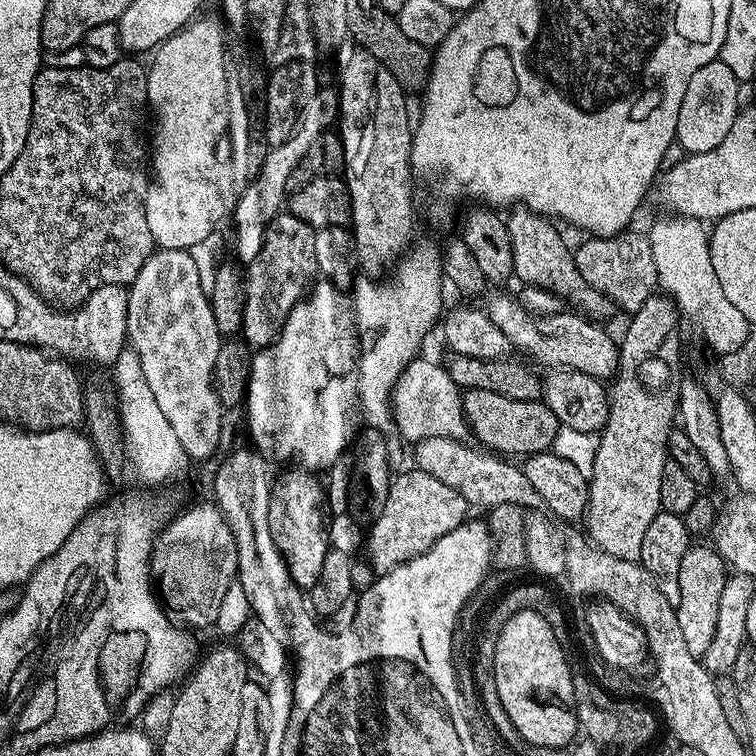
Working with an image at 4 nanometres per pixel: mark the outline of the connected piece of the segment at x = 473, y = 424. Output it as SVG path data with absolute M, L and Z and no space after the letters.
M469 388L463 393L464 419L467 420L471 435L481 440L493 453L508 458L527 458L538 452L547 452L553 447L561 425L543 399L514 401L502 394L489 390Z

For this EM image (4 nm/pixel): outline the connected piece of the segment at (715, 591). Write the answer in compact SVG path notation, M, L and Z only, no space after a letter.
M690 546L686 554L682 554L682 566L678 569L680 601L676 604L676 617L678 626L682 626L682 639L686 641L686 647L690 654L698 658L703 658L706 650L710 650L710 641L714 639L714 626L718 626L718 602L722 602L722 590L728 578L724 557L715 547Z

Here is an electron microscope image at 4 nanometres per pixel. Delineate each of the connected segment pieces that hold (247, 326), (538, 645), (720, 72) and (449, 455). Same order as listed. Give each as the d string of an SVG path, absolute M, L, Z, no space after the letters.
M289 214L275 216L266 226L258 258L251 260L246 268L243 343L253 350L267 348L274 343L290 310L294 310L294 306L305 299L317 276L314 229L306 221L300 221Z
M534 610L513 611L510 622L502 626L500 656L498 658L498 679L500 695L514 730L522 734L525 745L533 744L539 748L565 748L572 742L576 733L576 703L574 702L573 665L568 665L566 649L560 644L560 637L550 630L550 622Z
M714 59L702 70L690 78L690 86L686 86L686 94L682 98L682 110L678 110L678 126L675 143L684 150L707 150L718 146L726 134L730 134L730 126L734 126L736 117L742 111L740 104L741 81L734 78L730 66L721 60Z
M445 436L426 438L415 445L416 464L419 471L430 474L430 478L438 478L438 482L446 482L450 490L458 490L462 498L470 506L476 504L481 510L487 510L503 504L518 504L521 508L536 510L541 507L540 499L524 474L523 467L516 468L511 459L501 458L488 450L479 447L471 448L464 440L451 440Z

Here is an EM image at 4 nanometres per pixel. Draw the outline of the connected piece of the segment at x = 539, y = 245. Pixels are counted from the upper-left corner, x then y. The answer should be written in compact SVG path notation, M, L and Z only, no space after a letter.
M523 206L513 207L509 212L512 213L506 216L506 225L512 247L512 271L515 279L520 279L521 285L524 286L545 288L548 292L554 292L585 317L604 322L604 319L614 312L613 302L598 290L591 288L586 278L578 274L573 249L570 244L568 248L563 234L555 228L557 225L549 217L540 216Z

